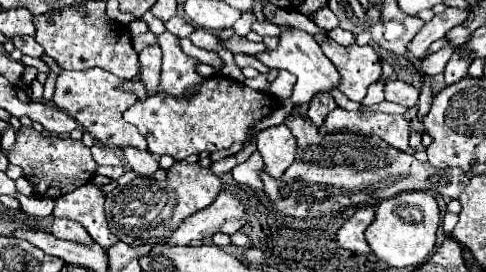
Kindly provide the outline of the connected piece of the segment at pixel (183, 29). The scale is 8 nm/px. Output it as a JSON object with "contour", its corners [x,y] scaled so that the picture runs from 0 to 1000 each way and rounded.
{"contour":[[[368,59],[348,66],[348,74],[340,81],[340,103],[344,103],[344,118],[352,118],[352,125],[360,125],[360,132],[368,132],[368,140],[385,140],[385,132],[397,118],[397,96],[385,88],[385,81],[381,81],[377,66],[368,66]]]}

